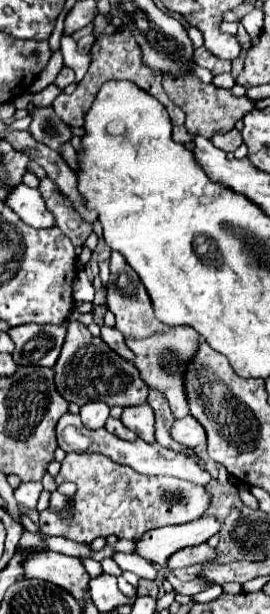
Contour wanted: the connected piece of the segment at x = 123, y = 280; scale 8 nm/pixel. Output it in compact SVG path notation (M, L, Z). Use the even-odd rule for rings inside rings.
M119 252L111 254L111 278L107 282L107 308L117 318L117 328L125 336L127 346L135 354L135 366L145 380L145 384L161 392L175 418L185 418L189 414L189 400L185 392L185 374L189 362L199 350L199 334L191 326L167 326L159 322L153 314L153 302L139 280L139 276L127 266Z

